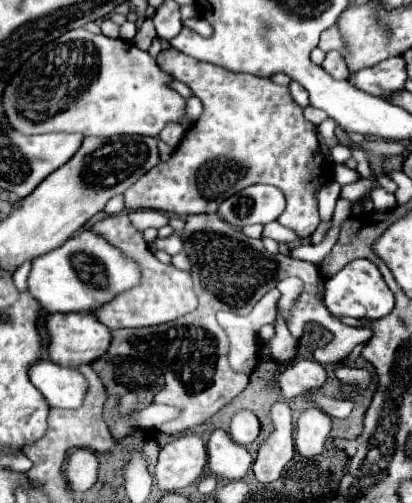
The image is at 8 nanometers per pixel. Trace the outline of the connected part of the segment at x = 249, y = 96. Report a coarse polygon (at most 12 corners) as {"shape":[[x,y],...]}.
{"shape":[[164,49],[204,113],[126,209],[214,213],[278,187],[310,237],[332,177],[286,85]]}

